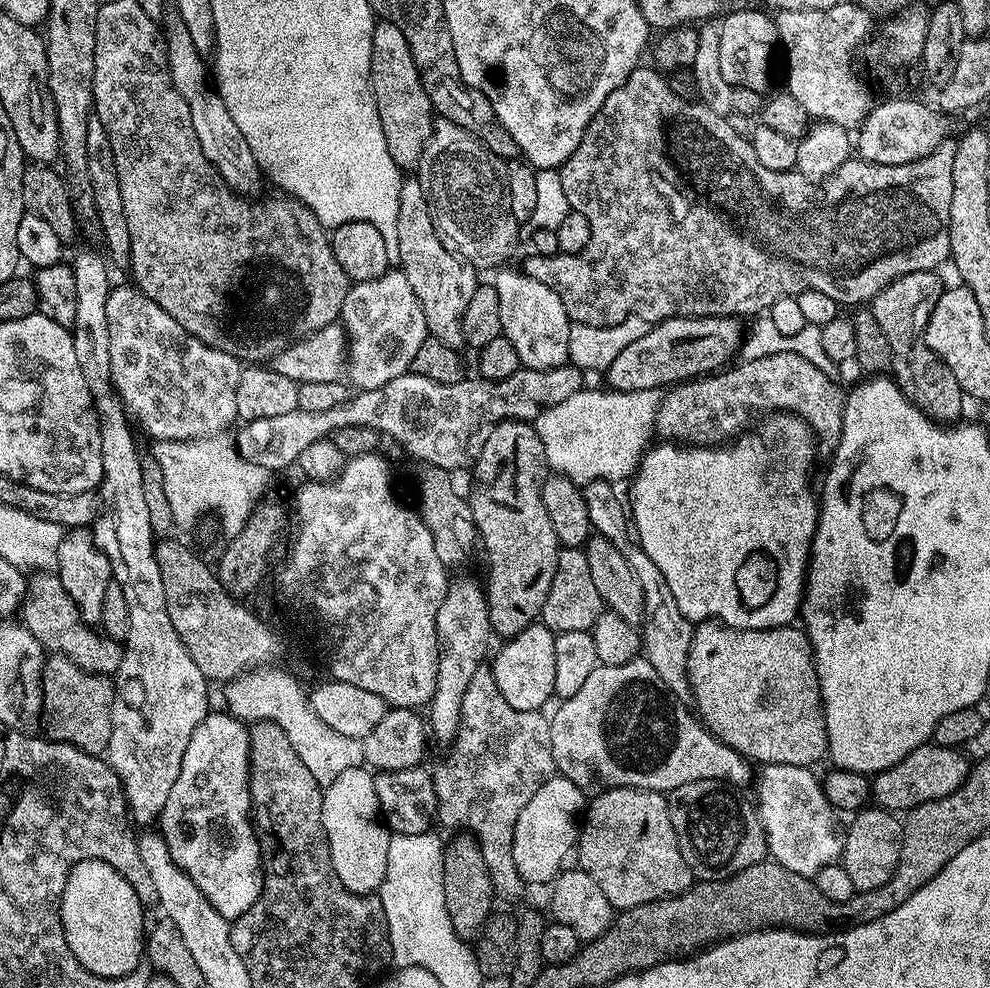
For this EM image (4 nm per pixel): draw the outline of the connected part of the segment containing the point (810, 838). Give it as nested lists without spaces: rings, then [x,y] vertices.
[[[765,764],[756,780],[756,815],[764,827],[771,859],[794,870],[794,874],[815,877],[822,866],[837,863],[844,851],[841,829],[836,829],[837,809],[824,794],[824,787],[811,767]]]

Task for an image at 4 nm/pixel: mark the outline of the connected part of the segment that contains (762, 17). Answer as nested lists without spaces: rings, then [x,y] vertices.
[[[752,8],[730,12],[719,21],[718,66],[722,66],[722,78],[726,78],[726,82],[730,82],[733,88],[767,93],[768,67],[772,64],[772,51],[778,48],[776,21],[771,15],[755,12]]]

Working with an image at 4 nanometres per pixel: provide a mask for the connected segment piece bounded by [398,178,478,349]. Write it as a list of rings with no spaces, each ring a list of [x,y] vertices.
[[[401,179],[398,194],[398,261],[399,267],[410,278],[410,287],[418,294],[422,310],[426,314],[431,339],[440,340],[459,349],[464,344],[462,318],[466,306],[478,283],[477,269],[467,260],[461,260],[449,245],[440,239],[426,202],[426,190],[422,190],[419,179]]]

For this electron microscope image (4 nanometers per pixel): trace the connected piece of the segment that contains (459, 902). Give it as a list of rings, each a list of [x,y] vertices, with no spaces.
[[[460,834],[457,840],[447,841],[444,850],[444,889],[446,890],[446,914],[450,914],[450,926],[465,942],[475,941],[479,931],[493,915],[492,896],[494,889],[490,870],[482,859],[480,847],[471,835]]]

